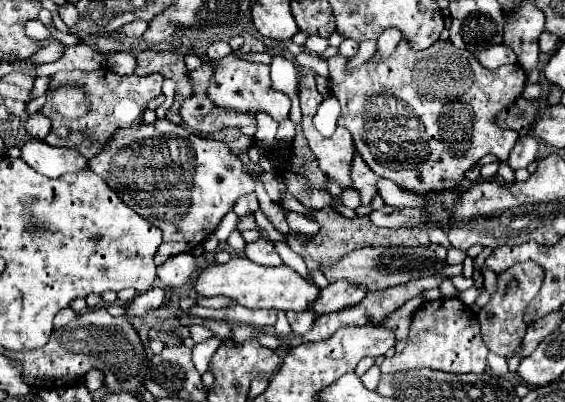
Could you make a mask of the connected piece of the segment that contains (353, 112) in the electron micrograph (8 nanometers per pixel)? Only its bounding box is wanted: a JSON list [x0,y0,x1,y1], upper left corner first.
[328,40,526,190]

